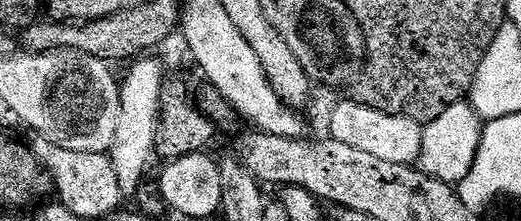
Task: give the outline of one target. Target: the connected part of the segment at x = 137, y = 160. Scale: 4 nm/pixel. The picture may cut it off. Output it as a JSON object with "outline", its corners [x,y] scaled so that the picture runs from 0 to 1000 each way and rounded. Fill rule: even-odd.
{"outline":[[[274,258],[250,290],[251,326],[234,344],[228,434],[232,439],[232,529],[225,548],[225,620],[209,688],[217,729],[217,769],[232,837],[238,887],[251,878],[267,846],[274,787],[282,774],[298,701],[301,566],[305,561],[305,480],[317,371],[313,303],[298,258]]]}

